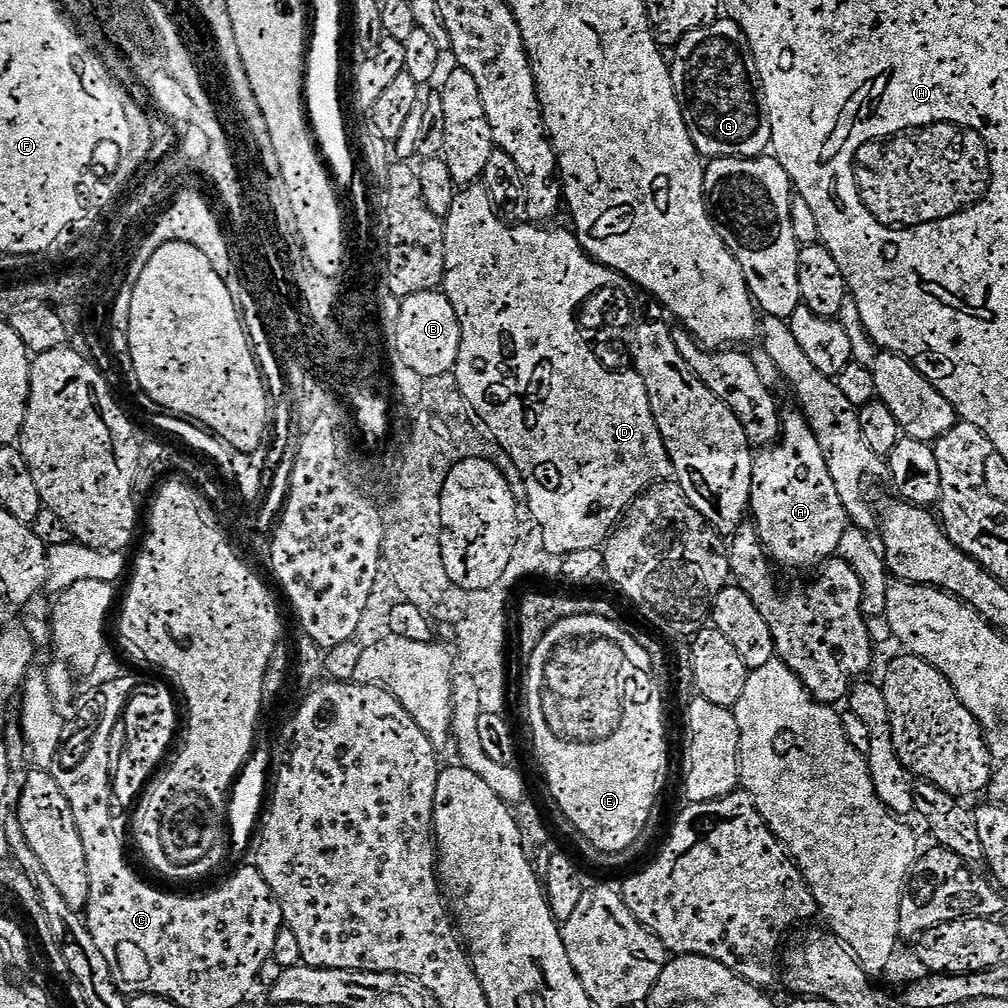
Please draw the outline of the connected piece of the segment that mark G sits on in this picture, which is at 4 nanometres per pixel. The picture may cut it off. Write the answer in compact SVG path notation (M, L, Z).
M707 27L696 28L693 32L687 32L682 39L680 39L679 44L675 45L674 52L676 52L676 57L673 55L670 60L670 67L672 69L672 81L674 82L674 90L678 94L678 102L682 106L682 110L684 111L684 121L686 122L686 126L690 130L690 138L694 142L694 146L698 151L700 151L701 157L707 158L709 161L718 160L721 158L755 158L758 156L765 155L769 151L770 145L772 143L772 131L770 130L770 122L768 121L767 114L764 113L764 102L762 99L762 93L760 90L760 78L756 75L756 65L752 63L752 54L748 51L747 47L739 39L731 40L728 36L719 36L718 33L712 32L716 30L709 30Z

